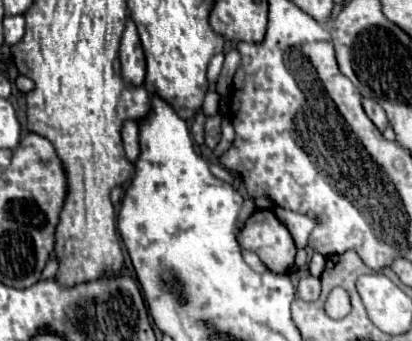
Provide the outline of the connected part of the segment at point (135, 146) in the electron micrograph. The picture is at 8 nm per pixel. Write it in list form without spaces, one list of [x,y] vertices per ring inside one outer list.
[[[128,121],[124,125],[124,149],[126,149],[126,157],[134,163],[140,155],[140,143],[138,143],[138,127],[134,121]]]

